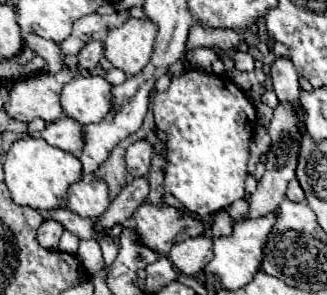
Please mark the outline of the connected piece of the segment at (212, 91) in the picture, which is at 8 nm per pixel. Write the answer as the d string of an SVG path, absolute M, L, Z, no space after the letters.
M190 68L172 78L166 92L154 94L156 128L168 136L168 166L164 190L198 218L226 210L244 196L250 140L256 128L256 108L230 80Z

